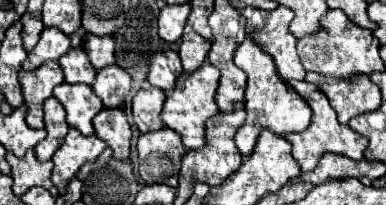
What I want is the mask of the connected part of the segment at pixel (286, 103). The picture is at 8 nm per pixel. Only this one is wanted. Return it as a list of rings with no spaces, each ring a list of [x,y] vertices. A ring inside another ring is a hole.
[[[246,39],[234,55],[234,63],[238,69],[242,69],[248,75],[248,87],[246,87],[246,97],[244,97],[244,111],[246,111],[246,121],[238,129],[234,141],[238,151],[248,157],[256,145],[256,139],[262,129],[270,129],[276,135],[286,135],[286,133],[298,133],[310,125],[310,109],[294,89],[278,75],[274,61],[262,47],[258,47],[256,41]]]

